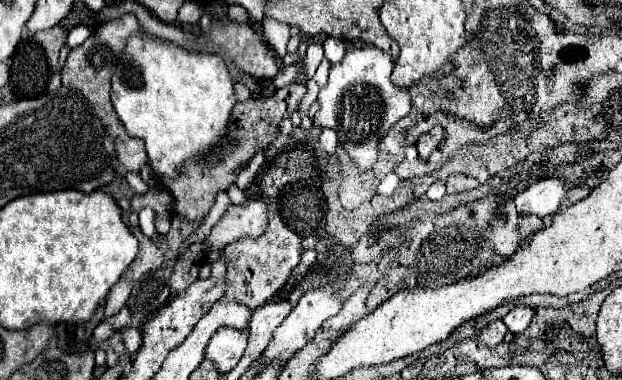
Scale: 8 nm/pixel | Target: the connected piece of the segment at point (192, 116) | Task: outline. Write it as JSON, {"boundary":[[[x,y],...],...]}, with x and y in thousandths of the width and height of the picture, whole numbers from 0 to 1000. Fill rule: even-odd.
{"boundary":[[[214,92],[204,108],[198,166],[182,192],[178,271],[188,292],[188,308],[201,329],[211,361],[233,371],[236,413],[246,450],[256,466],[281,466],[288,439],[317,408],[333,403],[346,387],[355,361],[365,355],[365,329],[371,287],[381,271],[375,208],[355,145],[349,139],[307,139],[291,129],[281,113],[256,113],[259,103],[240,92]]]}

